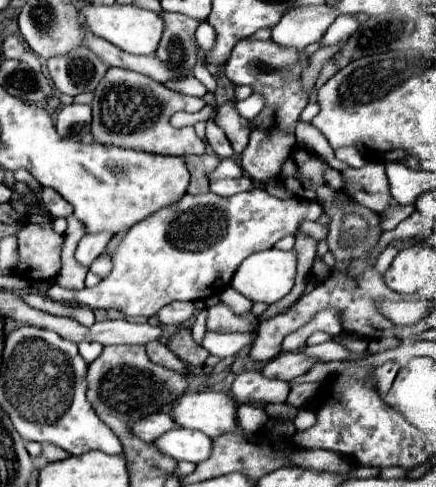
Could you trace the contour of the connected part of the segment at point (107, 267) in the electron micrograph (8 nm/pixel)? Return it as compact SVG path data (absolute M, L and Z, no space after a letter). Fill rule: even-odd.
M100 255L100 257L92 263L90 271L92 271L92 273L98 273L100 279L102 279L102 277L108 277L108 273L112 271L112 261L110 261L110 257L108 257L108 255Z

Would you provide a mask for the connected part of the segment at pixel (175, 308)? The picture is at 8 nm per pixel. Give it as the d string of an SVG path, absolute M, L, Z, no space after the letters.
M174 301L158 311L158 319L162 325L182 325L194 315L196 315L196 305L182 301Z

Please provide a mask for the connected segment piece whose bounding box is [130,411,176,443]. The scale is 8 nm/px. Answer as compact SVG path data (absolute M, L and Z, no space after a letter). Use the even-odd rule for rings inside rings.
M160 411L160 413L152 413L148 417L142 417L142 421L134 421L130 425L130 433L134 437L150 443L150 441L158 439L162 433L166 433L166 431L170 431L174 427L176 425L174 425L172 417L168 413L164 413L164 411Z

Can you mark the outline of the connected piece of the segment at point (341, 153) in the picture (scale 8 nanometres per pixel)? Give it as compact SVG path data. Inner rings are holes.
M340 147L338 151L336 151L336 157L340 159L340 161L344 161L344 163L348 163L350 167L364 167L368 161L356 151L356 149L352 149L352 147Z

